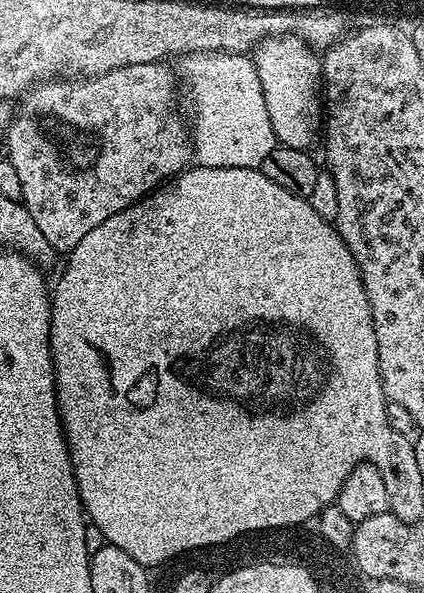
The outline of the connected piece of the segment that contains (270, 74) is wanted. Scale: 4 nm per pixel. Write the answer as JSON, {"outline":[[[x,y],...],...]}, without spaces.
{"outline":[[[268,36],[253,50],[252,62],[260,79],[275,142],[288,149],[313,150],[324,128],[324,82],[319,54],[297,36]]]}

